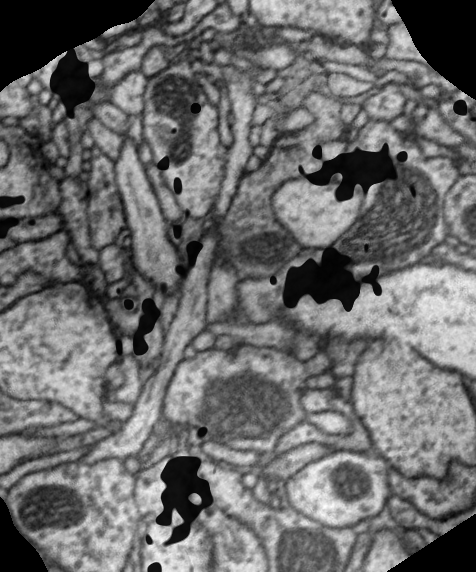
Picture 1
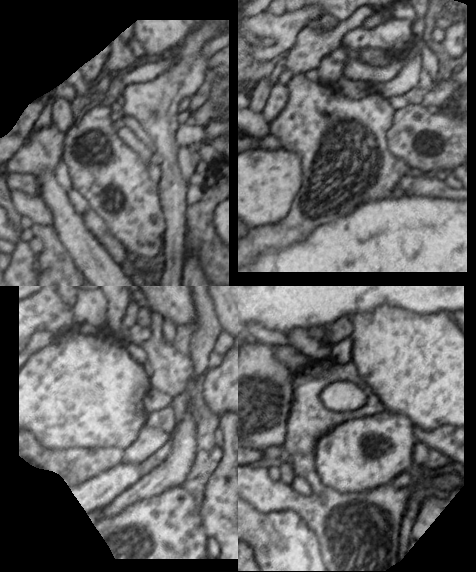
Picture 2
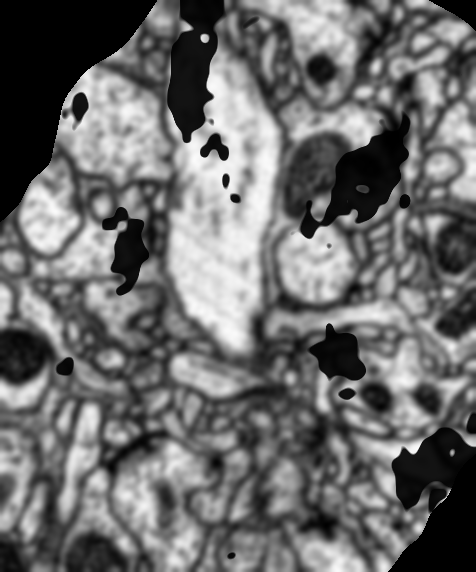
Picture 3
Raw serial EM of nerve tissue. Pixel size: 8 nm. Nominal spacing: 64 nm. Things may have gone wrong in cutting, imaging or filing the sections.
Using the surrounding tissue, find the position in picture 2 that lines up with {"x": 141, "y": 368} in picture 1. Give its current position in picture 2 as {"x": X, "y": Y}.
{"x": 171, "y": 386}

